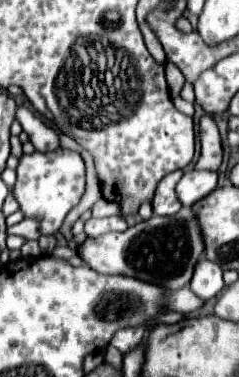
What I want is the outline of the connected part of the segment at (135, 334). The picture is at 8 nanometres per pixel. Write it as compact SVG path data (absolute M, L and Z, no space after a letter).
M143 327L121 329L121 331L117 331L117 333L113 335L111 345L117 347L117 349L125 355L125 353L133 351L139 343L143 343L143 341L145 341L145 335L147 335L147 329L143 329Z

